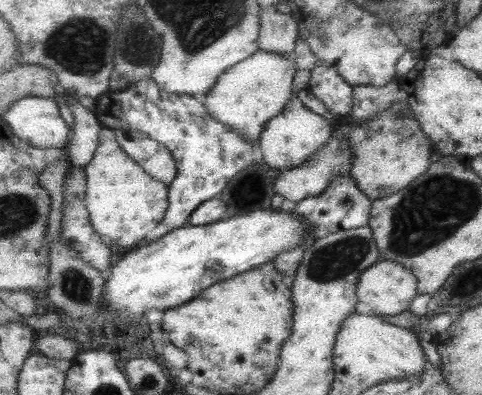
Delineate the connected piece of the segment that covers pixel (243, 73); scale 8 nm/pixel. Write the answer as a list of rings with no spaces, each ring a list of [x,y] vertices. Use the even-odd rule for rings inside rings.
[[[259,50],[242,63],[229,68],[219,77],[219,82],[203,98],[211,117],[235,128],[235,132],[258,142],[267,122],[281,115],[295,93],[295,74],[299,70],[293,56]]]

